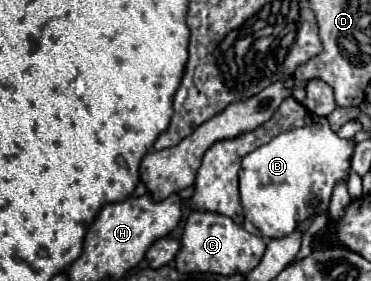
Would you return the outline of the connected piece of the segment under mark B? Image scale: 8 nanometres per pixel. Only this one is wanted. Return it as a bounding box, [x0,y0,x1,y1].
[239,114,355,240]

